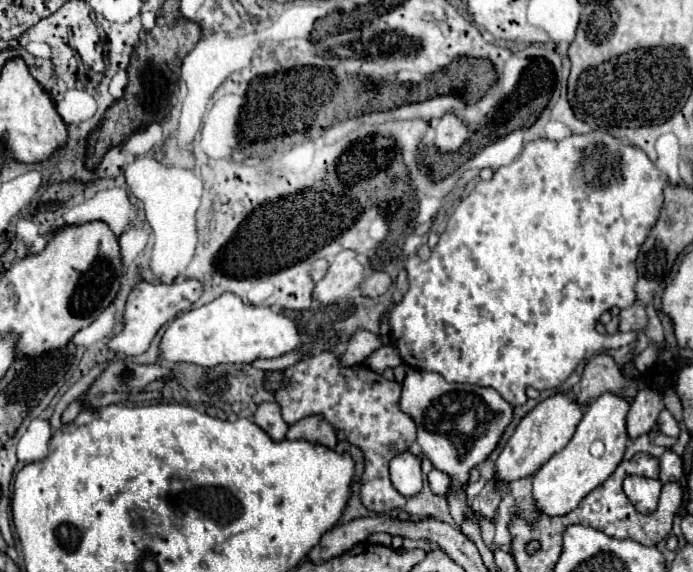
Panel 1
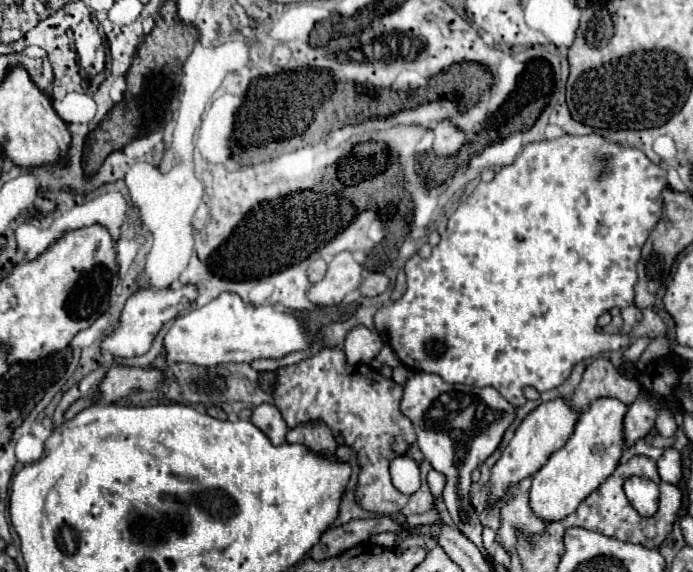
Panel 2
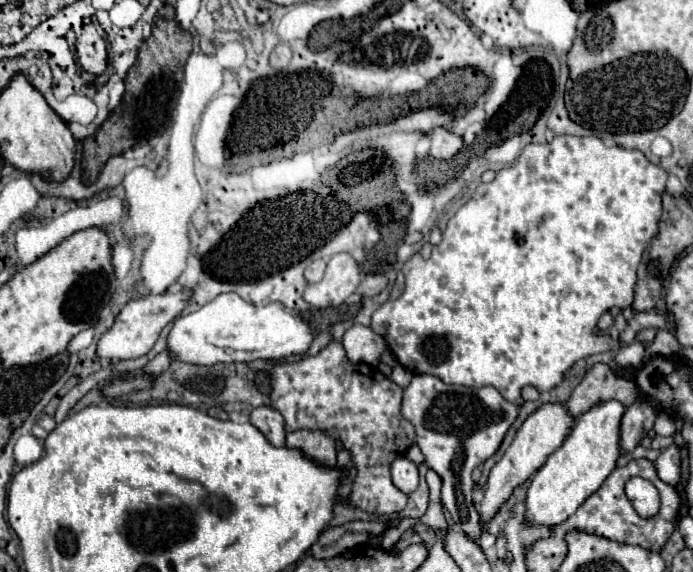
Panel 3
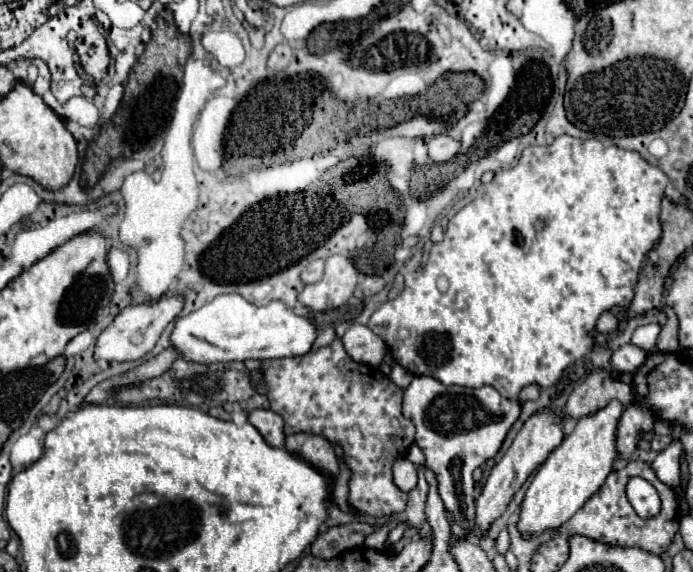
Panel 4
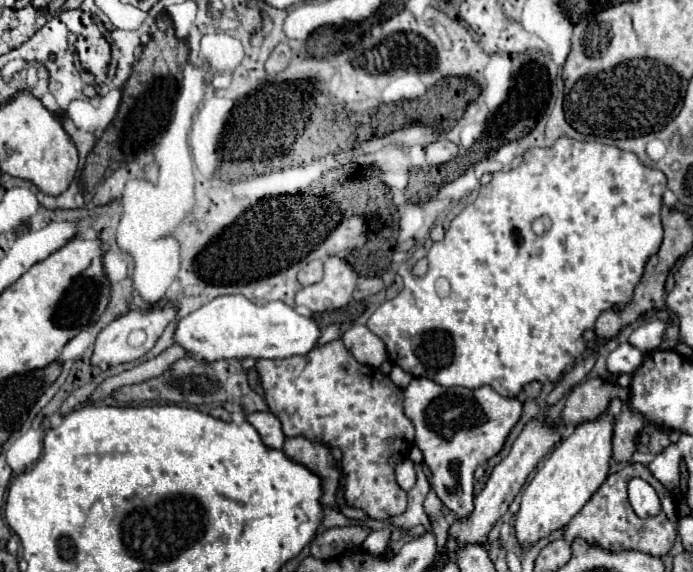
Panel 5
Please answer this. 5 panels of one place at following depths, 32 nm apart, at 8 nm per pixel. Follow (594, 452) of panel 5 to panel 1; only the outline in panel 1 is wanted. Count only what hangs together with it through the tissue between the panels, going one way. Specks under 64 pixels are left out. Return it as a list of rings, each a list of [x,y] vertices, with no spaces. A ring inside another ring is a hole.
[[[602,394],[596,400],[592,400],[586,410],[582,420],[576,426],[574,436],[570,442],[556,452],[536,474],[534,474],[534,484],[532,484],[532,500],[534,508],[546,516],[564,516],[572,510],[578,508],[580,500],[588,496],[594,488],[598,488],[620,464],[626,444],[628,444],[628,434],[626,434],[626,414],[628,414],[630,404],[622,400],[616,394]],[[600,440],[604,444],[604,452],[600,456],[594,456],[590,452],[592,444]]]

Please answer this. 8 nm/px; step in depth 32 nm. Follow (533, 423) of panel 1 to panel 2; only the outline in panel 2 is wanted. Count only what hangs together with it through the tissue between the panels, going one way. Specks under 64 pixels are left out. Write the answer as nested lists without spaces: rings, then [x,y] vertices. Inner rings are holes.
[[[560,398],[542,402],[536,410],[532,410],[524,418],[524,422],[516,430],[512,442],[508,444],[508,448],[504,450],[504,454],[492,468],[490,482],[488,482],[488,504],[492,506],[492,504],[500,502],[506,496],[508,488],[512,488],[518,482],[522,482],[524,478],[536,474],[548,462],[548,456],[552,456],[552,452],[560,450],[566,444],[568,436],[572,436],[576,420],[578,420],[578,414],[570,408],[570,404],[566,400],[560,400]]]

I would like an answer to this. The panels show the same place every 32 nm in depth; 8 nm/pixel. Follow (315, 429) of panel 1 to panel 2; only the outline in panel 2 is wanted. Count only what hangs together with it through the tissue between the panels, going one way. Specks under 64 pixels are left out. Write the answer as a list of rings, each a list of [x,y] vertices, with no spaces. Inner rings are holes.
[[[314,422],[312,426],[298,426],[286,434],[288,444],[304,444],[308,450],[312,450],[318,456],[334,456],[336,452],[336,440],[332,432],[320,422]]]

